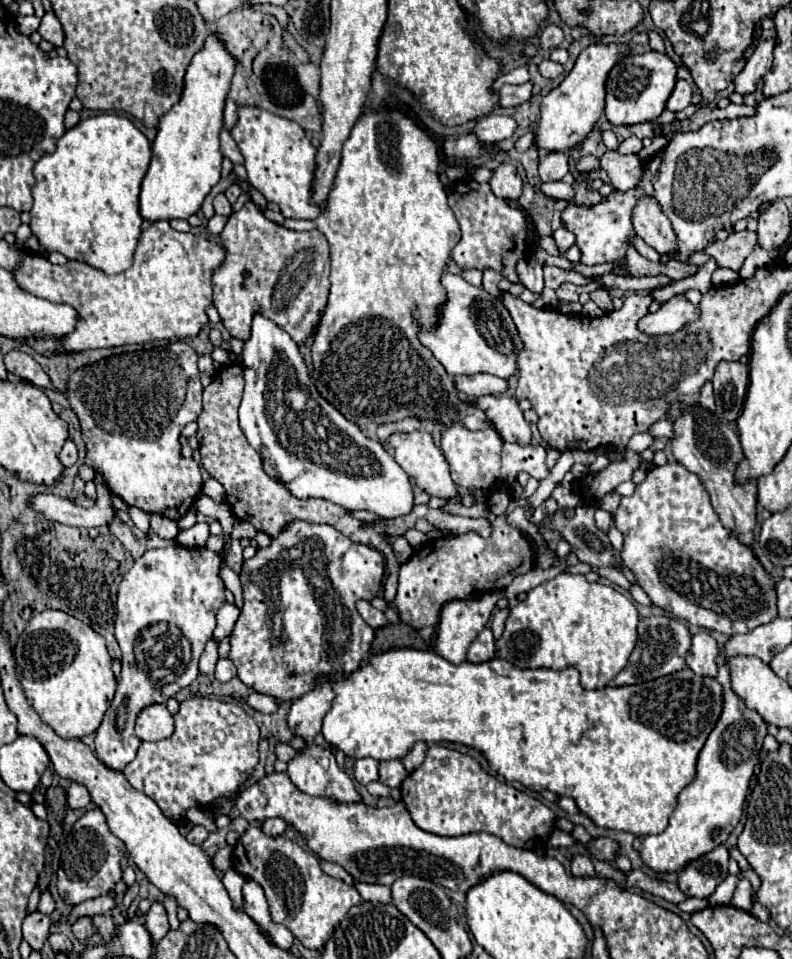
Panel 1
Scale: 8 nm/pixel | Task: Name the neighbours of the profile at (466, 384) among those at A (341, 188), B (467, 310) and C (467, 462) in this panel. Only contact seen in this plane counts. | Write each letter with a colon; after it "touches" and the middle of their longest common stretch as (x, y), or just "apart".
A: touches (457, 388)
B: touches (481, 372)
C: apart

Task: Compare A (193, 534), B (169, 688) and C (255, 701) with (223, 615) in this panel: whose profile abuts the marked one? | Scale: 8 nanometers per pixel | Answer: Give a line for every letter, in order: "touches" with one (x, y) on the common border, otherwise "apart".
A: apart
B: touches (215, 619)
C: apart

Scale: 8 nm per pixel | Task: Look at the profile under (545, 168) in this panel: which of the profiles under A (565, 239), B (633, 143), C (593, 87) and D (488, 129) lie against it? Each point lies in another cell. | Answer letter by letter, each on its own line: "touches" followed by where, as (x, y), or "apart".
A: apart
B: apart
C: touches (554, 151)
D: apart

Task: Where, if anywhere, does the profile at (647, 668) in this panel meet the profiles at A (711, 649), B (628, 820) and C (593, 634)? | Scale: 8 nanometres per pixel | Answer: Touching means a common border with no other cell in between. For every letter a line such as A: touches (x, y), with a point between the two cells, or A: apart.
A: touches (688, 651)
B: touches (647, 680)
C: touches (630, 653)

